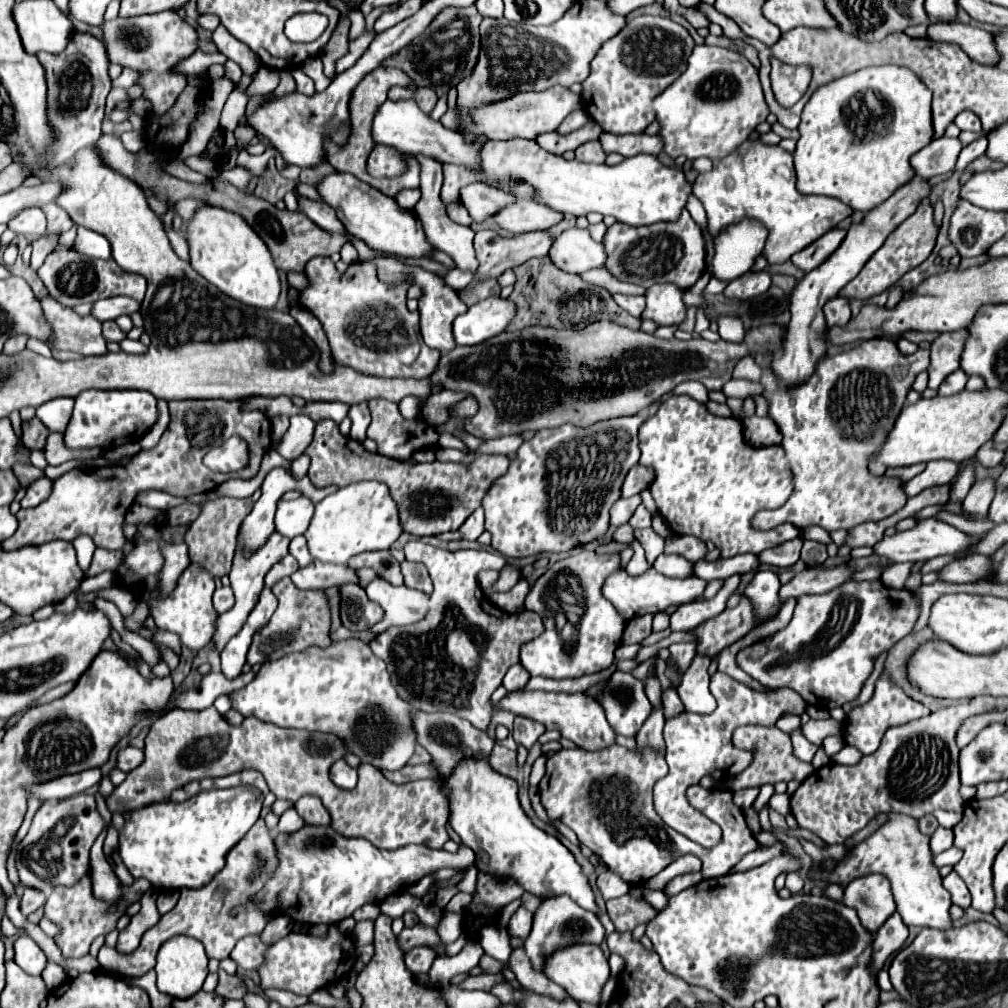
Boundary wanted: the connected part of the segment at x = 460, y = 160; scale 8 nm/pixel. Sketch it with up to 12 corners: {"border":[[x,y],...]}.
{"border":[[386,100],[372,138],[408,154],[478,166],[480,144],[424,114]]}

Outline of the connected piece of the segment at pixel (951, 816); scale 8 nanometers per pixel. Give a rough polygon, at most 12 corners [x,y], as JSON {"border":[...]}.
{"border":[[934,810],[938,824],[954,828],[960,822],[956,812]]}

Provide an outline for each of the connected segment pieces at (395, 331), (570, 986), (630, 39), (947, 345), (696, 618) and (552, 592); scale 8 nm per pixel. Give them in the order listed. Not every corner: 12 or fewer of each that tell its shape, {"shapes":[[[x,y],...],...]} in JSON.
{"shapes":[[[372,262],[304,272],[300,304],[336,362],[384,378],[426,378],[410,282]],[[564,946],[542,972],[572,998],[598,1004],[610,976],[600,946]],[[638,16],[602,44],[584,112],[642,134],[684,70],[690,32]],[[966,330],[944,332],[930,348],[928,388],[960,368]],[[740,576],[724,580],[712,600],[680,606],[670,618],[670,630],[692,630],[718,616],[738,588]],[[580,552],[536,580],[546,630],[522,646],[530,676],[612,666],[624,620],[602,596],[618,554]]]}

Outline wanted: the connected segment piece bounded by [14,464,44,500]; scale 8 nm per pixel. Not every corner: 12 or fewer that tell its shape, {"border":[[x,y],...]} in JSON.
{"border":[[16,464],[14,472],[22,482],[16,500],[22,500],[30,482],[44,476],[40,468]]}

